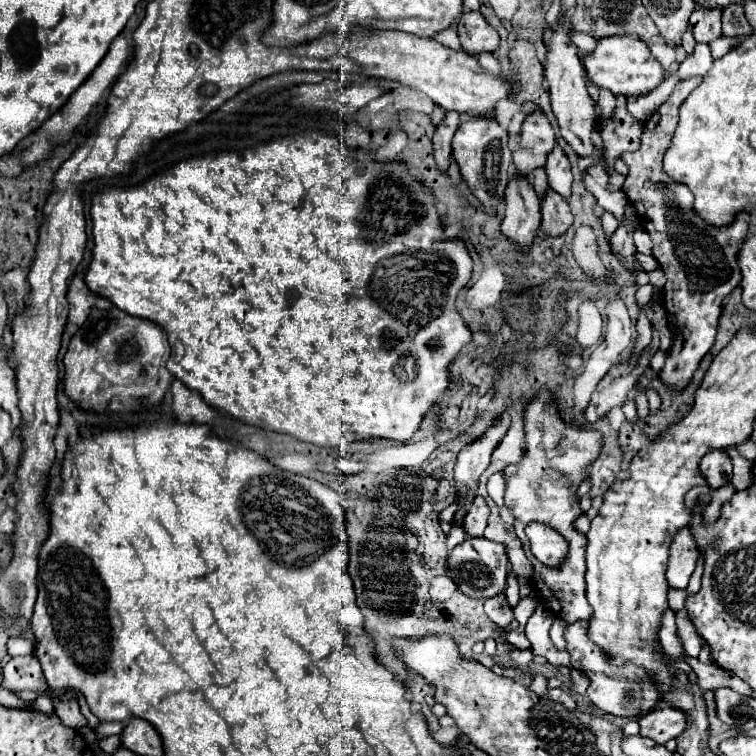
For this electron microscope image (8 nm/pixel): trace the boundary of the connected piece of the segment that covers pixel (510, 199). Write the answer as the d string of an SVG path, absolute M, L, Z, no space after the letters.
M516 172L512 182L508 182L506 186L504 200L506 210L502 232L526 250L526 246L530 246L530 242L536 238L540 224L540 198L534 190L532 180Z

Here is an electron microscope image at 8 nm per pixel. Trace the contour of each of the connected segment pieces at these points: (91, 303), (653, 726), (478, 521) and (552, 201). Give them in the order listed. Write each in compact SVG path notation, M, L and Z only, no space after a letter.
M78 274L74 276L70 290L68 290L68 304L70 304L70 314L68 314L68 322L82 326L88 318L88 314L92 312L92 308L98 310L110 310L112 302L90 292L88 286L84 284L84 276Z
M668 706L654 710L640 720L640 734L652 738L658 744L666 744L672 738L678 738L688 726L688 714L680 708Z
M476 496L472 502L472 508L468 510L466 518L464 518L464 530L468 536L482 536L486 524L488 524L488 516L490 516L490 506L486 504L486 500L482 496Z
M546 188L544 198L542 198L542 228L544 234L558 236L564 234L566 228L570 228L574 222L572 212L568 208L568 202L554 192L552 188Z

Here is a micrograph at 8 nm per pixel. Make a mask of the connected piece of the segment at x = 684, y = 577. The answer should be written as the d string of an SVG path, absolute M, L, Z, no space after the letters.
M686 528L678 530L670 546L670 560L668 560L668 570L666 570L670 588L688 586L690 576L696 568L698 556L700 556L698 546L694 546L694 538L690 538L690 532Z

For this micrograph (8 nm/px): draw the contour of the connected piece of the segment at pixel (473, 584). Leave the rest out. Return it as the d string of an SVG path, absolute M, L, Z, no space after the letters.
M466 538L448 556L448 576L470 598L494 598L500 592L504 592L508 566L510 562L506 554L506 546L486 538Z

